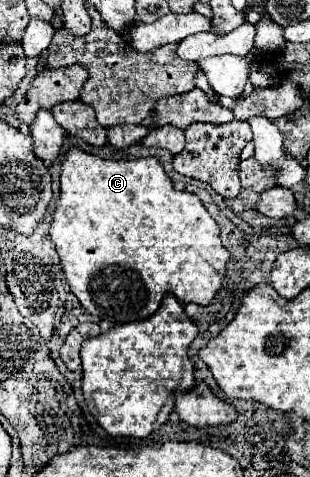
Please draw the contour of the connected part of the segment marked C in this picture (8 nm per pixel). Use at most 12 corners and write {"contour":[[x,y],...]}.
{"contour":[[71,148],[49,238],[89,314],[211,304],[229,252],[161,162]]}

